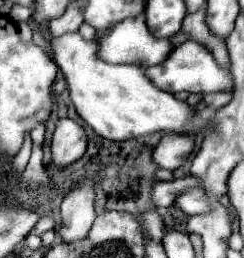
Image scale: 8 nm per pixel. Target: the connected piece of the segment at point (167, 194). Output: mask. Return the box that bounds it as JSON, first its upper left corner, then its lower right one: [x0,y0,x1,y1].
[153,176,201,208]

